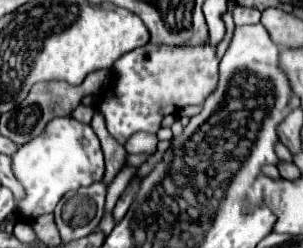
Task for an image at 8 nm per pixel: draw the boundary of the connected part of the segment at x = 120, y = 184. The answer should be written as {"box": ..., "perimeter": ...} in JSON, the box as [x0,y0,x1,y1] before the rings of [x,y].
{"box":[105,166,137,212],"perimeter":[[[125,166],[117,174],[112,183],[109,185],[106,202],[105,202],[105,212],[112,212],[118,199],[126,189],[132,177],[136,174],[137,168]]]}

